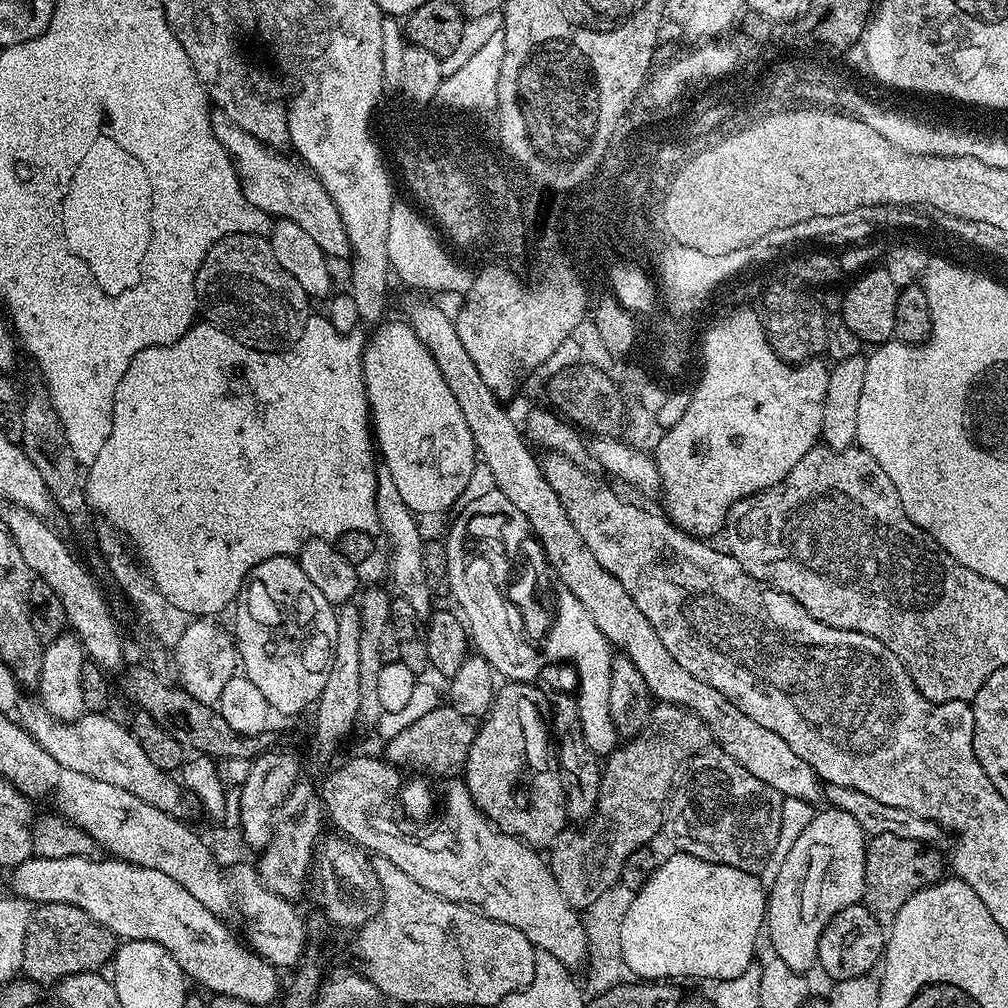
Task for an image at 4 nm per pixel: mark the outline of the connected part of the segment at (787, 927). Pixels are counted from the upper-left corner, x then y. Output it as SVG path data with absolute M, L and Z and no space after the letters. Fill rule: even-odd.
M831 806L825 807L825 812L822 810L817 811L813 820L806 830L802 831L802 834L798 837L798 842L795 843L790 849L790 854L787 855L786 862L782 865L782 870L779 871L777 881L774 882L772 888L767 893L768 898L768 910L766 913L766 940L772 943L772 948L774 951L775 959L786 962L786 966L790 966L796 972L801 974L807 973L807 968L811 964L815 965L817 963L816 951L818 950L818 942L822 938L822 934L826 930L828 923L833 920L836 915L842 910L846 910L846 906L851 904L859 904L864 898L864 883L866 882L866 850L868 845L866 843L866 833L862 830L862 826L858 826L858 822L854 818L854 814L846 814L842 810L833 808Z

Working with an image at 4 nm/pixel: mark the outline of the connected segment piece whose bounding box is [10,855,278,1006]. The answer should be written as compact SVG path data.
M33 855L27 860L23 860L18 867L11 869L12 876L11 891L15 895L20 896L23 900L31 902L33 905L49 904L50 902L66 902L70 906L78 906L82 910L86 910L86 914L90 914L90 918L94 918L94 922L98 922L106 930L110 930L113 936L121 941L126 940L149 940L150 942L158 942L158 946L162 946L162 950L166 950L174 958L174 962L178 962L178 966L185 974L189 981L197 980L204 988L209 988L209 993L217 996L233 996L234 998L242 998L242 1002L250 1002L253 1006L260 1004L277 1003L278 988L276 992L276 974L277 969L262 957L257 956L249 947L243 946L240 942L236 942L231 932L221 917L215 916L210 910L206 910L206 906L202 906L202 902L198 902L198 898L194 898L185 890L178 882L174 882L174 878L166 878L166 874L162 874L162 870L150 870L143 868L137 864L128 864L125 860L117 860L115 858L101 858L98 860L87 860L86 858L42 858Z

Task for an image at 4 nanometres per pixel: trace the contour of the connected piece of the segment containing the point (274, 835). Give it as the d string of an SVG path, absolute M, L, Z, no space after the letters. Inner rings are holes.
M300 782L281 802L272 819L272 833L269 834L268 845L259 853L258 869L261 882L284 900L295 901L295 896L304 888L304 878L307 874L309 877L314 851L321 839L320 816L322 820L322 804L317 793L315 796L304 782Z

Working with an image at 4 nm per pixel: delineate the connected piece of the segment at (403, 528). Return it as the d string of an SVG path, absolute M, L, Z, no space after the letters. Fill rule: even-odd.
M384 470L376 478L376 513L380 519L378 528L388 539L392 547L392 557L388 560L388 572L392 575L392 584L396 587L395 595L404 600L413 609L417 618L427 618L434 611L434 597L430 586L426 586L426 572L422 570L422 550L425 541L420 540L420 528L416 525L417 517L402 502L402 494L398 494L398 486L394 486L394 478L390 478Z

